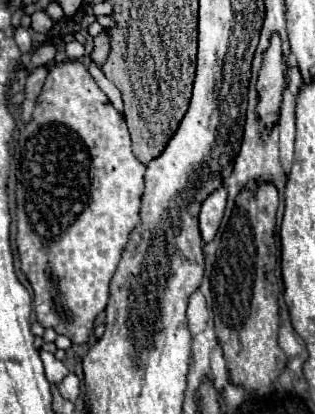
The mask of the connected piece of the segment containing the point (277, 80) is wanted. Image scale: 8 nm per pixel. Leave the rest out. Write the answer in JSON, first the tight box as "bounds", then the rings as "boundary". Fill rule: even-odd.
{"bounds":[257,34,287,132],"boundary":[[[271,34],[271,44],[263,54],[261,70],[257,76],[257,116],[269,132],[279,120],[279,108],[283,102],[283,90],[287,88],[287,66],[283,62],[281,38]]]}

